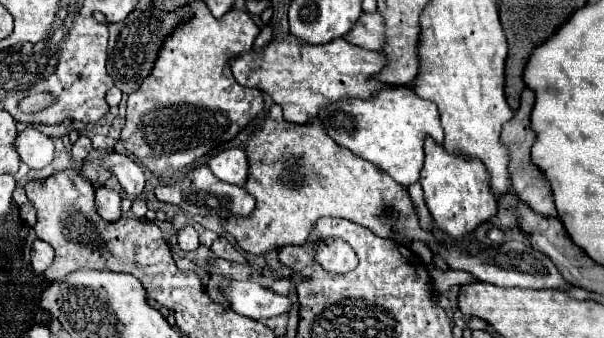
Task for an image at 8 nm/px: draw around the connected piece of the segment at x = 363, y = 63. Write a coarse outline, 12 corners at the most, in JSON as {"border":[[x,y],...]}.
{"border":[[293,36],[233,60],[295,124],[373,98],[383,52]]}

